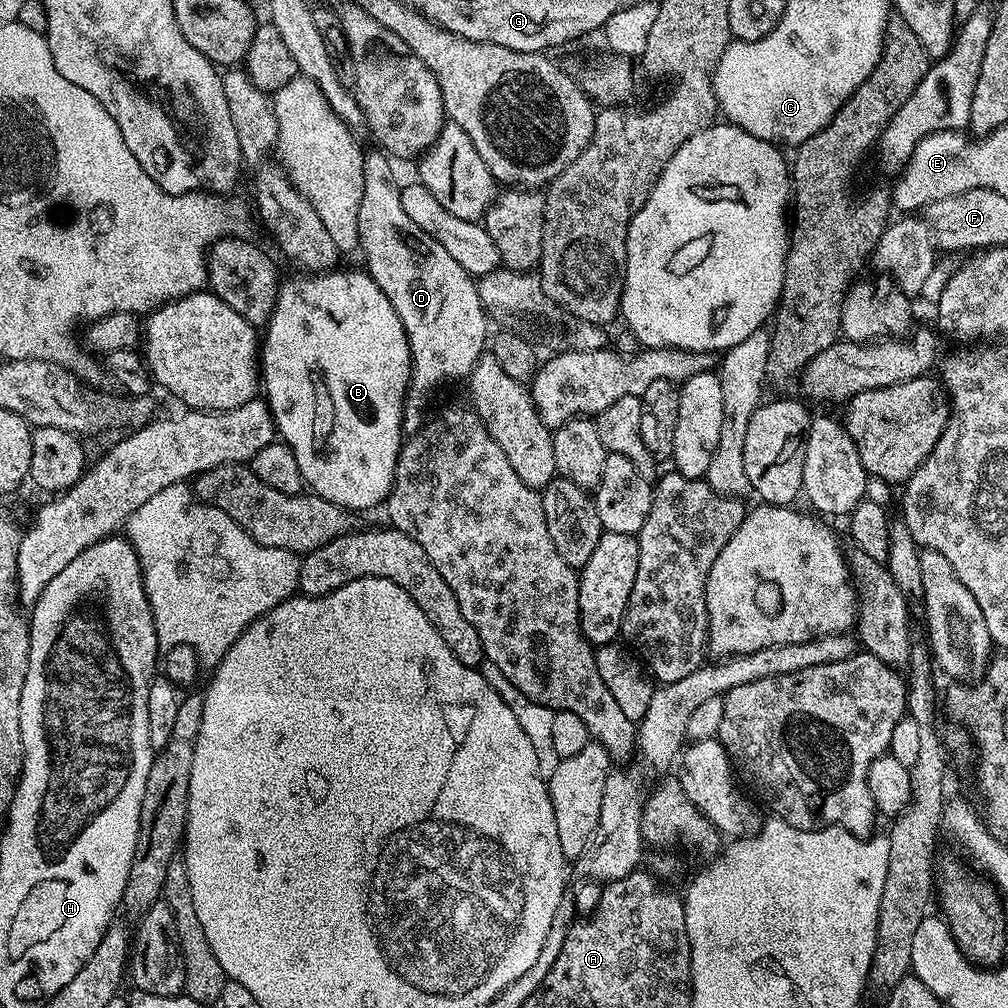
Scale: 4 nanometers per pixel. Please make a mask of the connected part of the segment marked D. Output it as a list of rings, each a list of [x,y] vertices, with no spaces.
[[[383,151],[368,152],[364,158],[364,177],[362,178],[362,202],[358,202],[358,248],[364,251],[366,271],[374,283],[390,298],[390,306],[402,318],[402,326],[408,335],[408,345],[412,355],[412,383],[408,386],[408,395],[404,397],[403,431],[411,434],[419,432],[425,423],[424,407],[427,396],[439,384],[447,380],[460,380],[472,375],[472,367],[480,356],[485,355],[486,341],[490,336],[490,316],[479,300],[476,280],[468,275],[445,248],[438,246],[430,234],[418,230],[414,222],[402,210],[400,197],[401,181],[396,181],[396,172],[392,169],[393,161]]]

